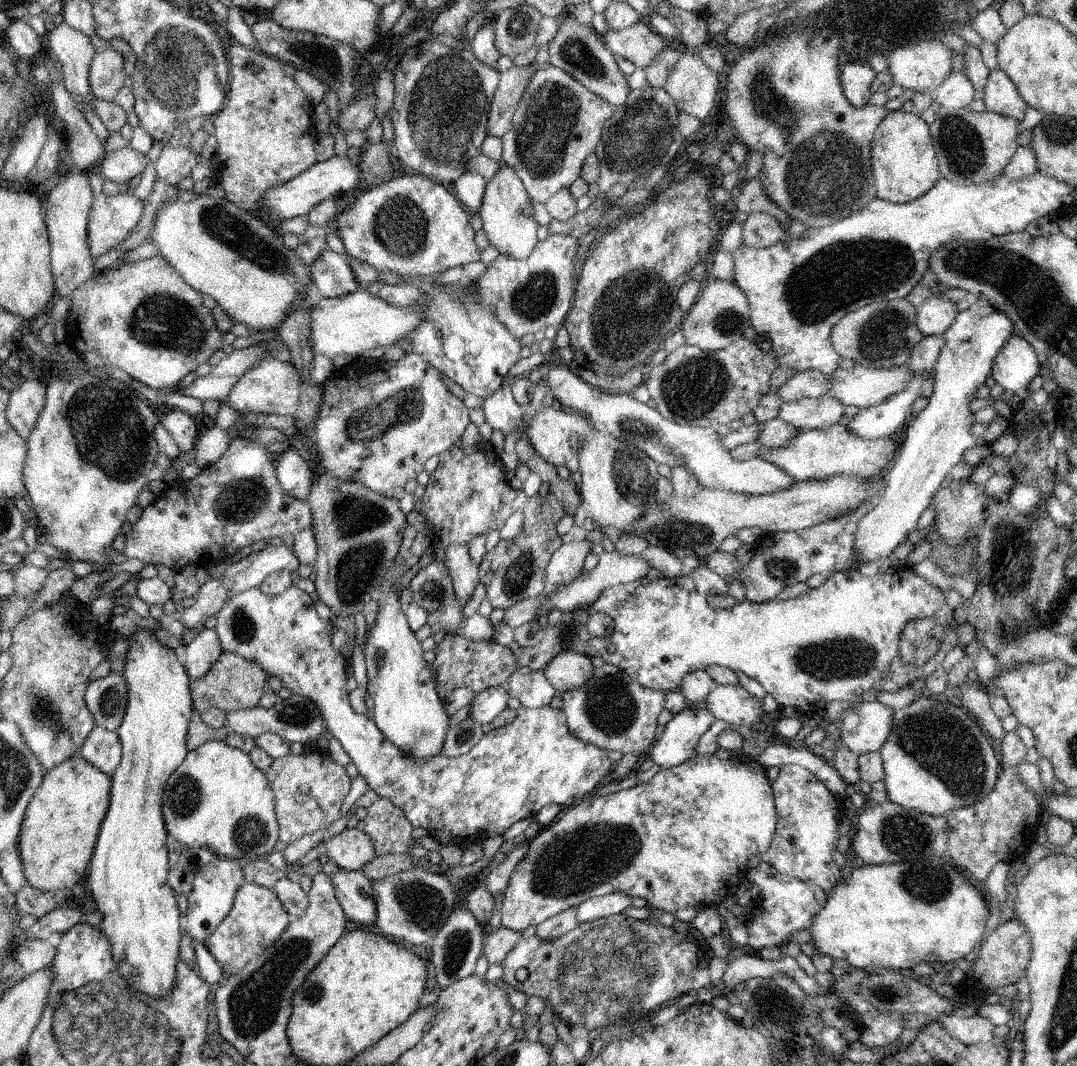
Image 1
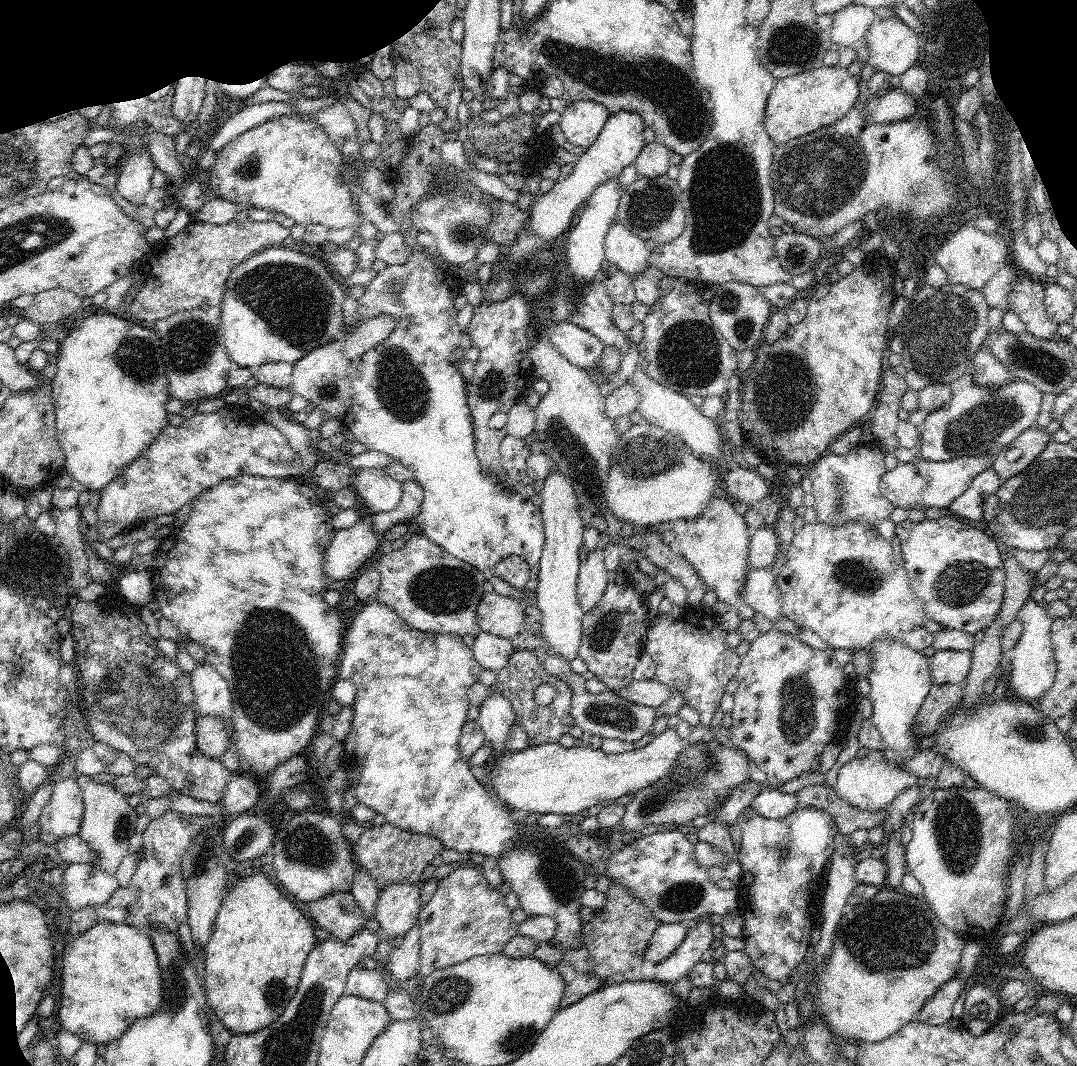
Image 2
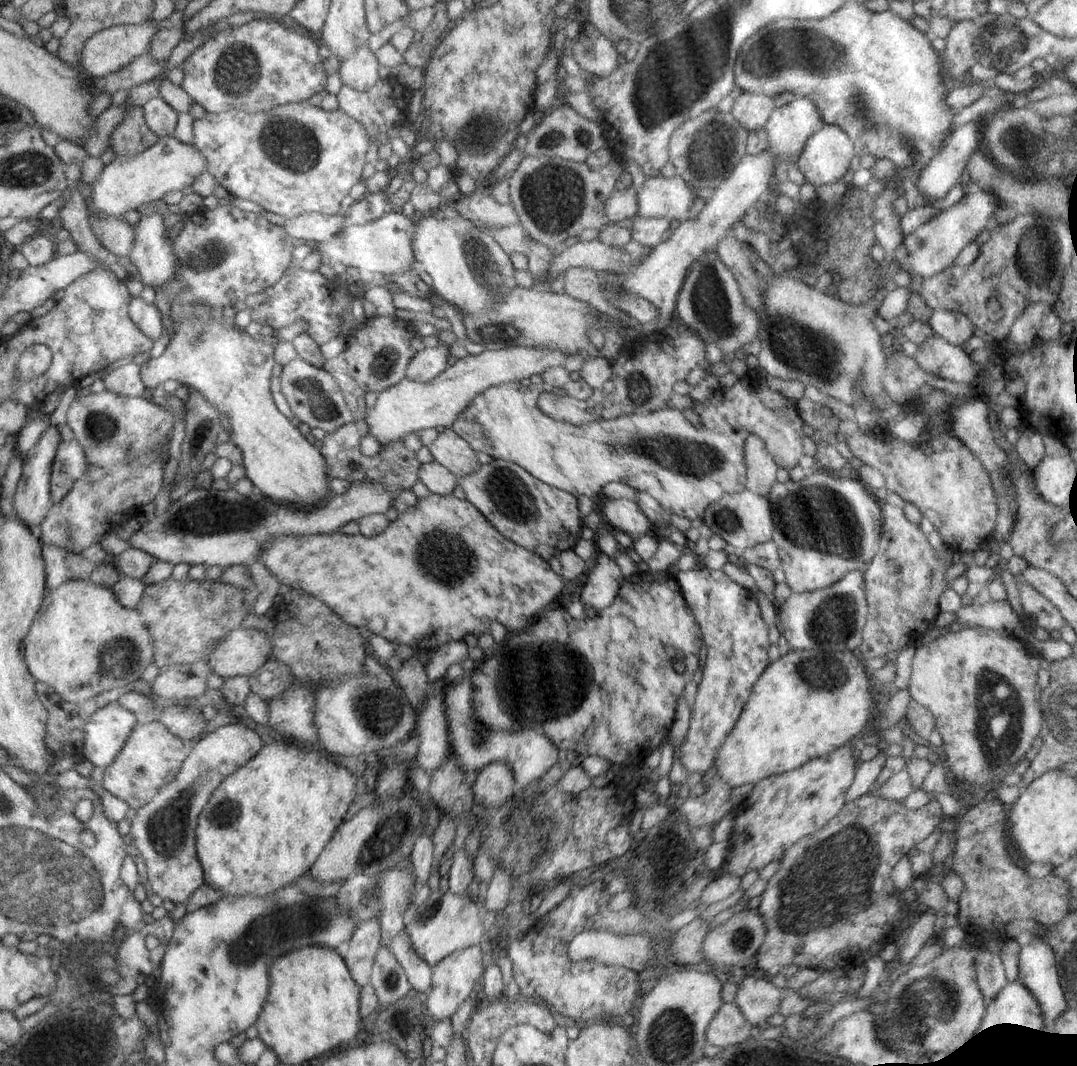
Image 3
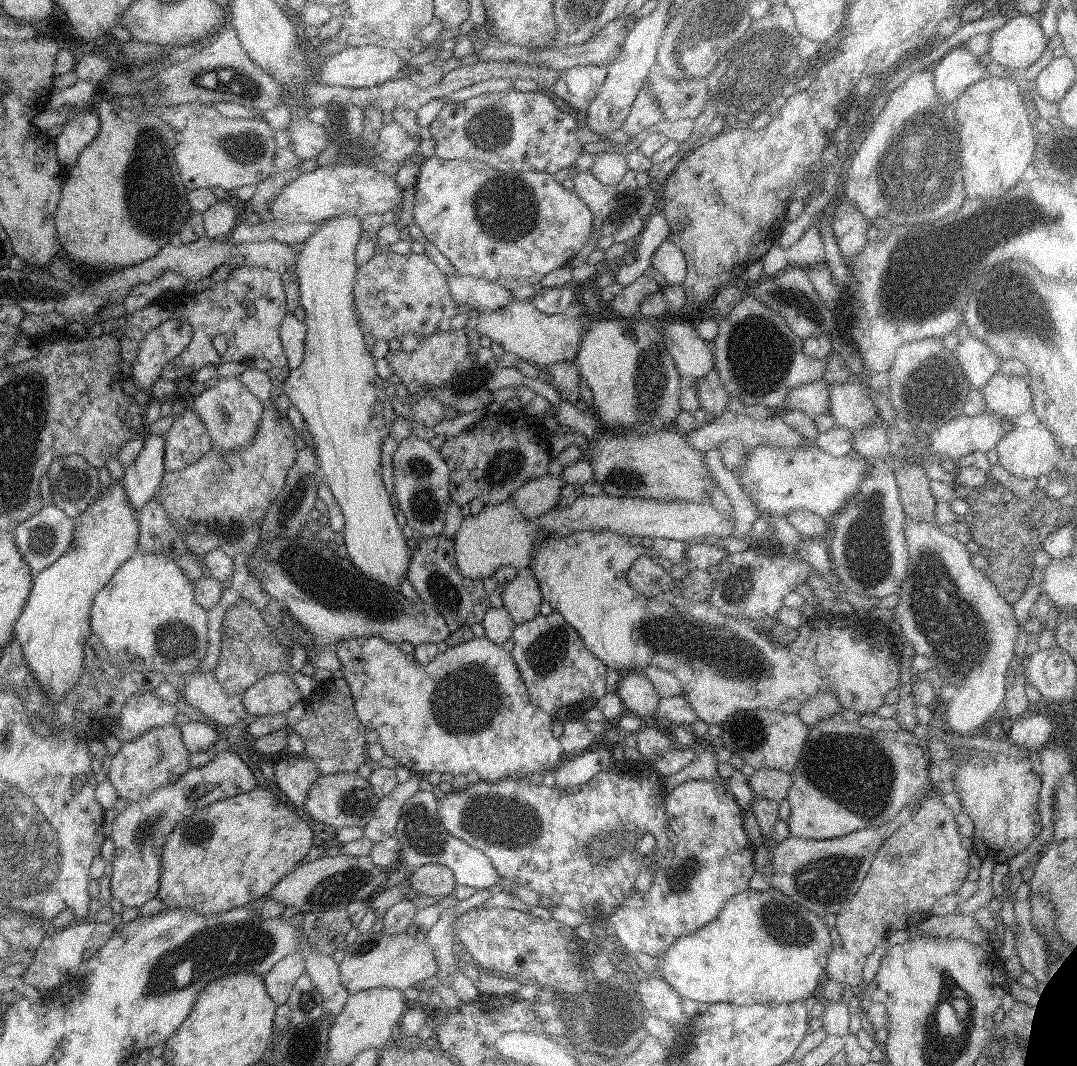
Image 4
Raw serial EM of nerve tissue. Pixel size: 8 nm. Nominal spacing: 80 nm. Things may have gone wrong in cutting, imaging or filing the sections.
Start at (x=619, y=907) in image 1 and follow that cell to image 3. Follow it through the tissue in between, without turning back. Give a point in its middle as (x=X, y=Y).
(x=529, y=756)

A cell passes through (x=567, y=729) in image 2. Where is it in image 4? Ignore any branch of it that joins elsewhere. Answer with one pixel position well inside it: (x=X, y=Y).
(x=431, y=572)

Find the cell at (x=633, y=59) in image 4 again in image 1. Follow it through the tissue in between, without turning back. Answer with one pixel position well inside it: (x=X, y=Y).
(x=507, y=220)

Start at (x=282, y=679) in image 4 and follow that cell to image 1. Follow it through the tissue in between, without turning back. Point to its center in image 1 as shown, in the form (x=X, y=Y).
(x=352, y=849)

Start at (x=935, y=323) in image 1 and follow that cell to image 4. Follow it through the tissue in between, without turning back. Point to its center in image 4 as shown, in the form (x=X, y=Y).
(x=976, y=361)

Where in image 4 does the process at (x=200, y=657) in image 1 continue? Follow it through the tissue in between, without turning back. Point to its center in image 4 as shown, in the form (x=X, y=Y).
(x=185, y=441)

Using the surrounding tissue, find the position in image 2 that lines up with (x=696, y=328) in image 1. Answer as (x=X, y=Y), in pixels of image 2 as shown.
(x=742, y=331)

